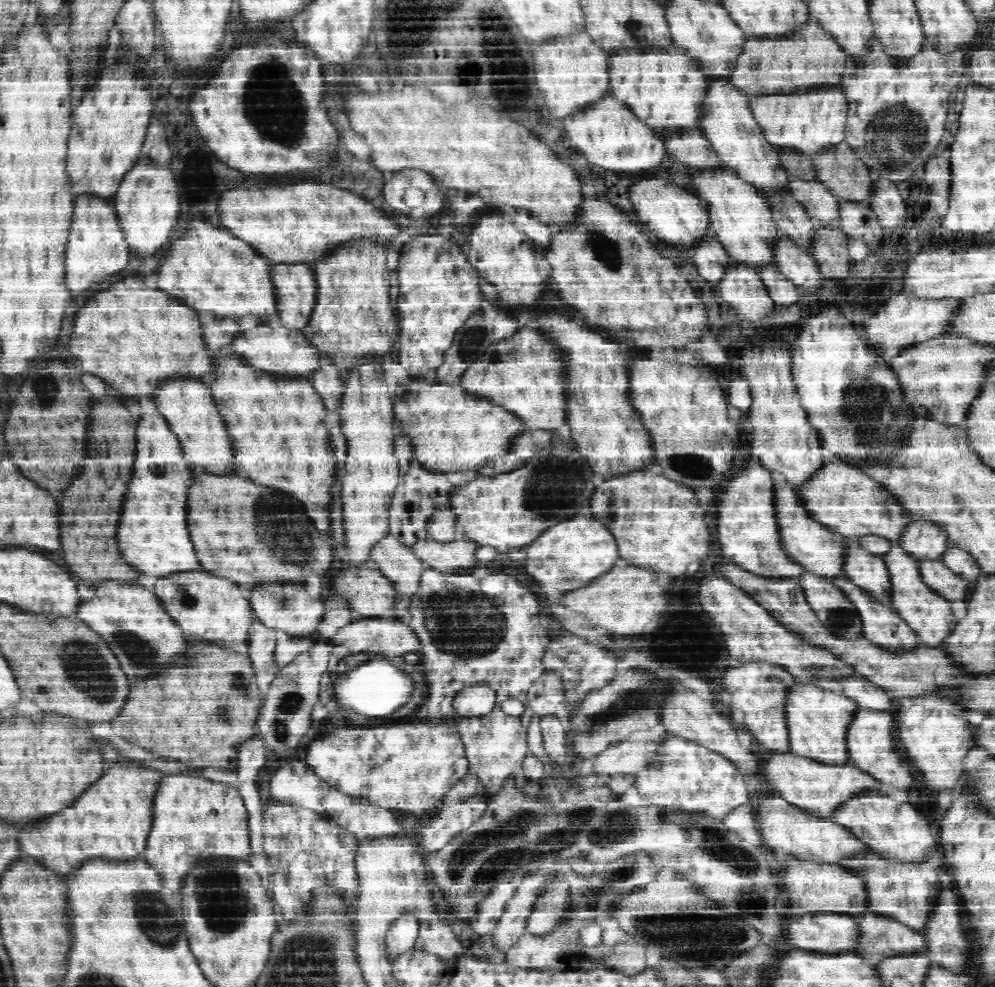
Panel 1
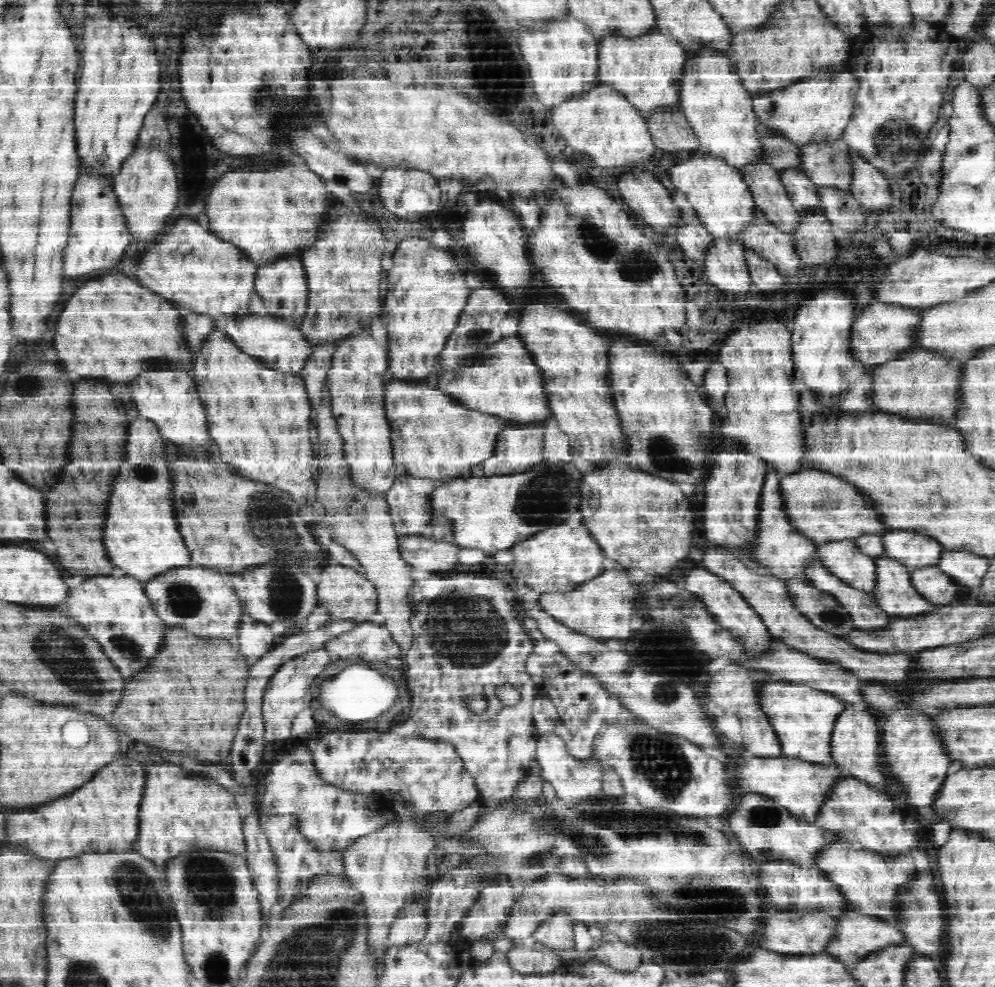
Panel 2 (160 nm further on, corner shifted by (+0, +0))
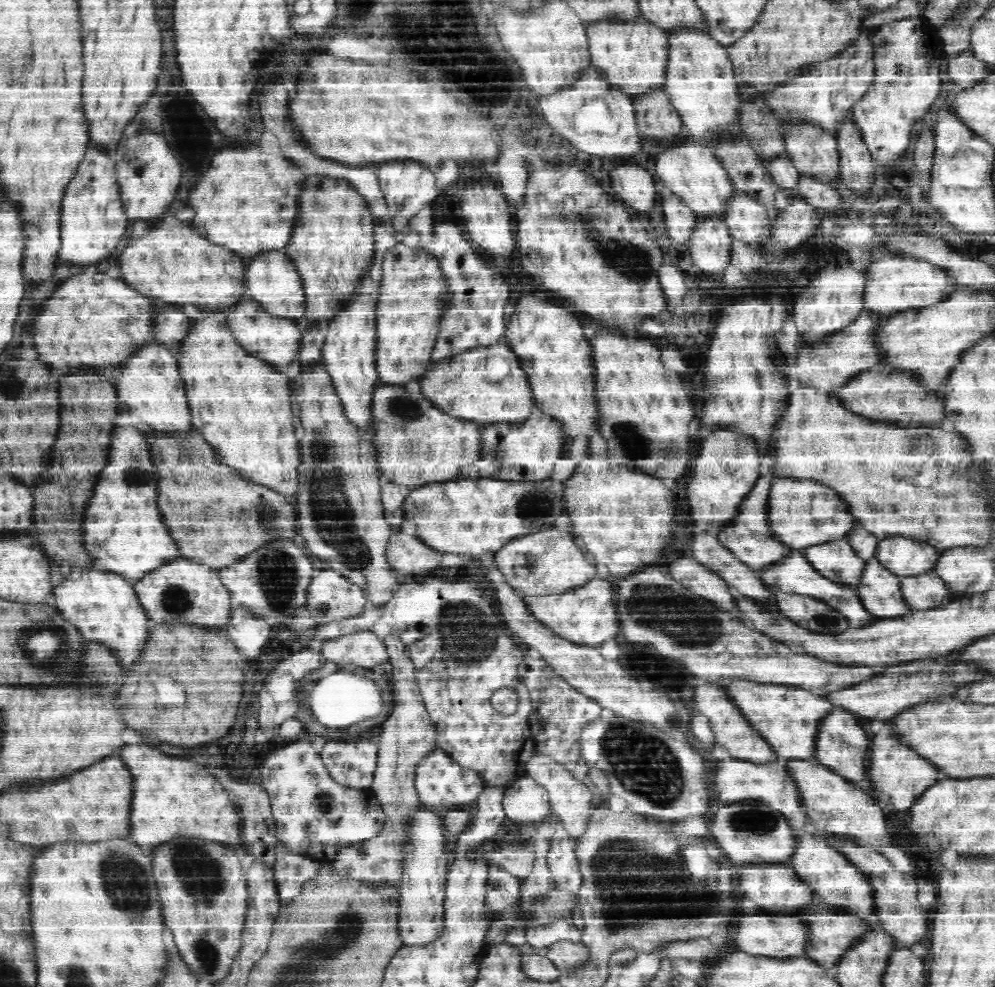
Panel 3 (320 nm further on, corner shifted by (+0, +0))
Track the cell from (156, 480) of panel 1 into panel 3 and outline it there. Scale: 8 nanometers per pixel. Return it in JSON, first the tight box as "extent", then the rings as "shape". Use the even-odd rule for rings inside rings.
{"extent":[85,426,182,582],"shape":[[[134,426],[116,430],[122,432],[116,434],[116,444],[111,446],[112,464],[104,470],[100,488],[95,488],[94,499],[90,502],[92,508],[88,506],[85,540],[89,552],[92,550],[92,556],[96,556],[96,570],[116,572],[137,582],[152,570],[174,562],[182,554],[162,520],[160,512],[163,511],[158,508],[160,476],[151,451],[152,438]]]}

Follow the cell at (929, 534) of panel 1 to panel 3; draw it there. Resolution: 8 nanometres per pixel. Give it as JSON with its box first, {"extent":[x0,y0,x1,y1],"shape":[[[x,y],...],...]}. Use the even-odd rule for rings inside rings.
{"extent":[876,536,942,577],"shape":[[[892,536],[880,542],[876,559],[900,577],[919,575],[937,566],[942,552],[912,537]]]}

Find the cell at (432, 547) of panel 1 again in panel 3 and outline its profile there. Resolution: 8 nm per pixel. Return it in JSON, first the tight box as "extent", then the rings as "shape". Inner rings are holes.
{"extent":[387,530,444,574],"shape":[[[399,530],[388,543],[387,559],[396,564],[396,570],[406,570],[412,574],[438,568],[442,564],[442,556],[444,551],[432,548],[412,531]]]}

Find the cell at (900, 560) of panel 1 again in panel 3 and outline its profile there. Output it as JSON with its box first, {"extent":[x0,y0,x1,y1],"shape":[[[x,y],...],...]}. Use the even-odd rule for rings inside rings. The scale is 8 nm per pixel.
{"extent":[855,558,914,617],"shape":[[[870,558],[867,562],[864,580],[855,587],[865,607],[876,617],[910,615],[914,608],[904,597],[898,573],[890,572],[891,569],[876,558]]]}

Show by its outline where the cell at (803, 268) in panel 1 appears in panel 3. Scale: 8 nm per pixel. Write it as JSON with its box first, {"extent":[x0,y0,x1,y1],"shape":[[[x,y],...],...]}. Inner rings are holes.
{"extent":[724,194,777,248],"shape":[[[739,194],[736,204],[727,208],[724,221],[735,240],[757,248],[774,240],[777,213],[776,209],[765,207],[756,200]]]}

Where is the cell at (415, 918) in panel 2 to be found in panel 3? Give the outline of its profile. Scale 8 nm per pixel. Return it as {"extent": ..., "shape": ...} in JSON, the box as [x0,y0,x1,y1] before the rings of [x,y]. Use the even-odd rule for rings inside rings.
{"extent":[396,811,446,946],"shape":[[[418,811],[413,816],[410,858],[403,868],[402,884],[396,904],[396,934],[402,945],[420,946],[436,940],[441,930],[441,905],[444,900],[446,876],[446,840],[441,816],[430,811]]]}

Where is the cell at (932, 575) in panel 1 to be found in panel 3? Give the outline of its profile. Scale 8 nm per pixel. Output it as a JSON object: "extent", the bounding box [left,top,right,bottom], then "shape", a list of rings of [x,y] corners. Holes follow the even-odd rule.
{"extent":[901,570,949,610],"shape":[[[934,570],[901,577],[904,597],[914,610],[939,607],[949,592],[946,581]]]}

